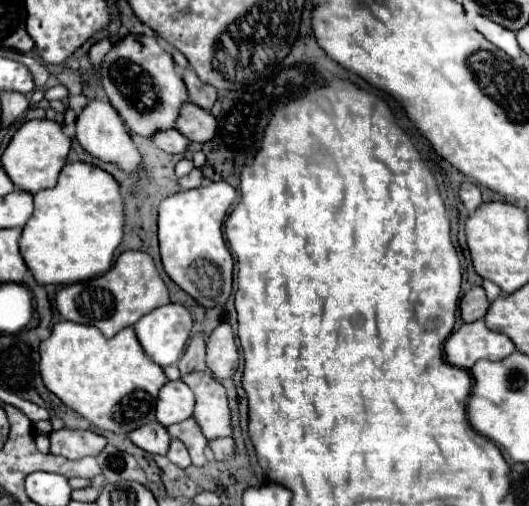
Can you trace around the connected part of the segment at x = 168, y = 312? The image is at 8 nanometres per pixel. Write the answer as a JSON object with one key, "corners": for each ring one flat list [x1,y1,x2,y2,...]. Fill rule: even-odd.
{"corners":[[182,304,152,310,134,326,144,352,160,366,180,360,192,330,192,314]]}

